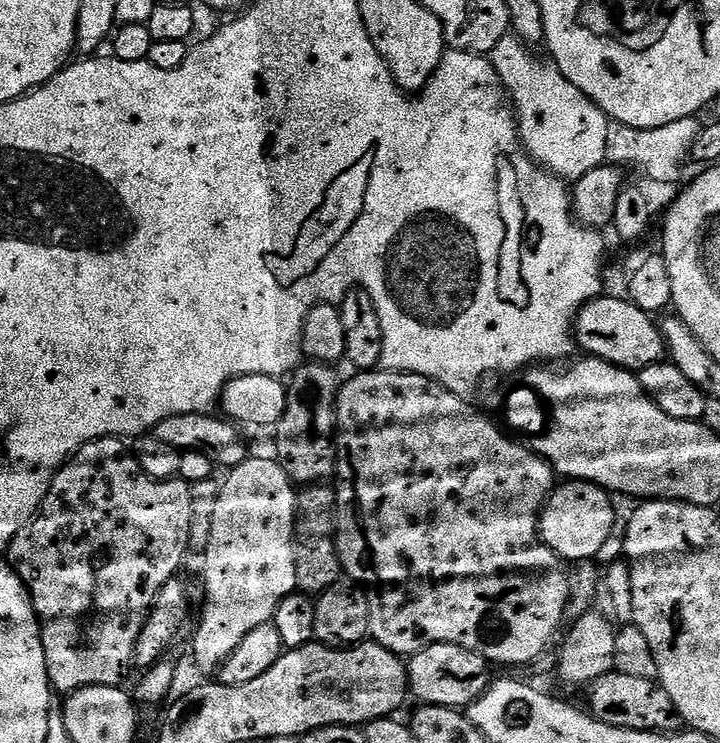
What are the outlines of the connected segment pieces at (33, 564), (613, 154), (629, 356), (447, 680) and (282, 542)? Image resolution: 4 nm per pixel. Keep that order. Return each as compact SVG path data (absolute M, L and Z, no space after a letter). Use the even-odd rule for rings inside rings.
M118 436L98 438L86 446L82 446L66 461L64 467L57 472L52 480L50 490L44 499L44 505L39 513L29 522L19 534L12 539L10 545L10 563L20 575L20 580L28 588L28 594L32 597L32 605L36 611L36 618L40 621L40 637L48 663L48 683L57 693L71 694L80 688L90 686L120 686L125 682L124 675L133 671L136 658L136 647L142 634L142 628L148 621L148 613L156 604L162 586L170 582L177 575L176 572L184 564L184 555L188 552L188 543L192 540L192 515L196 508L192 505L193 485L179 478L175 480L155 480L142 470L142 466L136 460L136 453L128 448L123 439Z
M695 116L678 118L678 122L669 122L667 126L657 128L635 128L612 122L606 134L606 161L609 165L623 166L625 169L637 168L656 184L676 184L684 163L689 163L692 148L701 131L701 121Z
M601 294L581 308L576 315L574 340L585 348L589 357L605 360L619 368L627 368L633 374L651 364L661 363L665 359L664 335L660 333L660 324L649 313L627 298L619 300L616 296Z
M431 644L407 661L408 691L411 699L421 705L467 709L488 688L492 681L489 661L474 650L453 644ZM490 669L490 670L489 670Z
M249 458L243 460L240 465L231 469L227 473L224 485L220 488L220 493L216 496L216 505L212 508L212 529L208 532L208 553L204 556L204 613L200 616L200 626L196 630L196 637L192 640L192 656L196 659L196 664L204 672L215 673L220 665L234 654L234 646L250 634L257 626L273 623L278 606L287 596L293 595L297 591L296 586L296 497L297 489L294 482L286 474L286 470L275 459L255 460Z

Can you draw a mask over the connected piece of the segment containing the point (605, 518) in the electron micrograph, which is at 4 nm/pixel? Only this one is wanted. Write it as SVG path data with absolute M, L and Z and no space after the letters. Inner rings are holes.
M586 480L564 482L548 497L547 504L540 514L540 537L550 550L554 550L561 561L579 562L591 560L610 537L611 528L618 522L612 509L613 497L596 484ZM612 499L612 500L611 500Z

